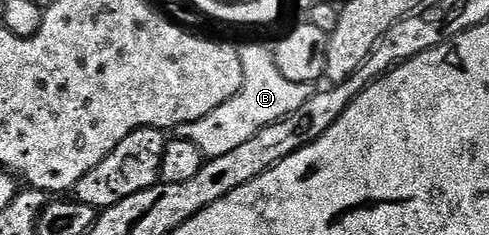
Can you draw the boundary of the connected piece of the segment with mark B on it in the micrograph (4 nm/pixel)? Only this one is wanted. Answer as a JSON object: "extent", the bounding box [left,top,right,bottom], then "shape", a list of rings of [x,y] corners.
{"extent":[174,43,313,160],"shape":[[[259,43],[242,44],[239,56],[243,66],[241,89],[237,89],[237,93],[229,97],[225,105],[217,105],[213,113],[174,128],[174,138],[193,141],[193,145],[201,149],[204,160],[225,157],[225,153],[230,153],[244,141],[249,141],[249,137],[257,137],[257,133],[261,133],[265,125],[273,125],[273,121],[281,121],[289,117],[289,113],[301,109],[301,105],[305,105],[305,101],[309,101],[313,93],[312,84],[289,81],[281,74],[281,69],[277,69],[275,52],[270,46],[262,47]]]}

